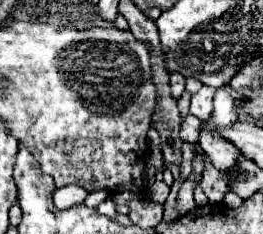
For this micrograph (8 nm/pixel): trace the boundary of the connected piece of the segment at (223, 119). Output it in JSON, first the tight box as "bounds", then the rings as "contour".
{"bounds":[213,90,237,126],"contour":[[[217,90],[215,92],[215,98],[213,98],[213,104],[215,104],[215,110],[213,110],[213,120],[221,126],[227,126],[227,124],[235,124],[237,122],[237,112],[233,108],[233,98],[225,92],[225,90]]]}

